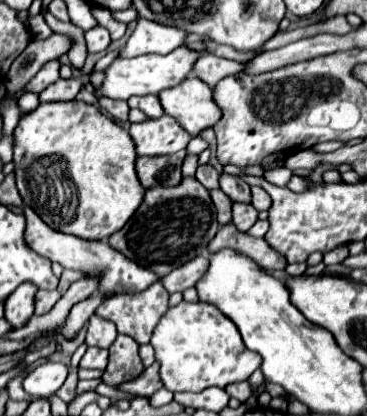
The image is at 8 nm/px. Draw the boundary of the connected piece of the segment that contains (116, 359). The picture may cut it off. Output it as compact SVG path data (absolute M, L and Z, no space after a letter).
M117 335L115 343L109 347L109 365L101 375L101 381L111 387L119 387L141 375L143 363L139 359L139 345L127 335Z

